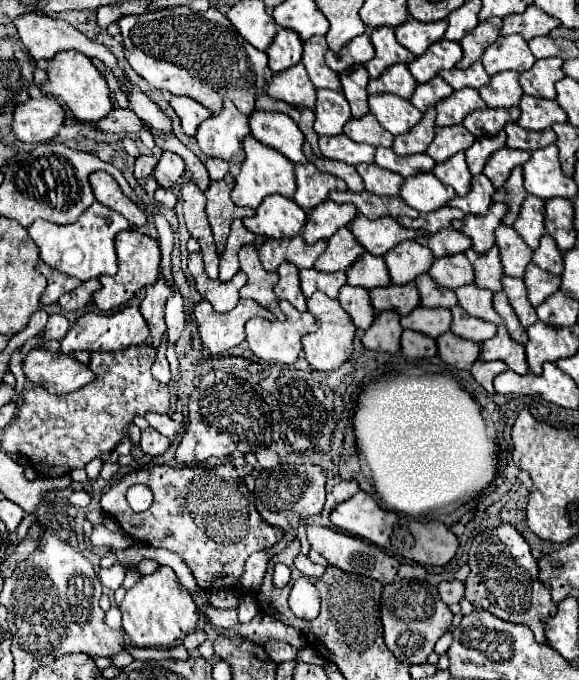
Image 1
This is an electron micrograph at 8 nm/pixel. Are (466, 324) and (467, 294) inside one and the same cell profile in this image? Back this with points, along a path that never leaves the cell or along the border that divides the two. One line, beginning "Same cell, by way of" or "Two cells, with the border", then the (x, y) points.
Two cells, with the border (459, 304), (468, 315), (479, 317), (497, 326)

